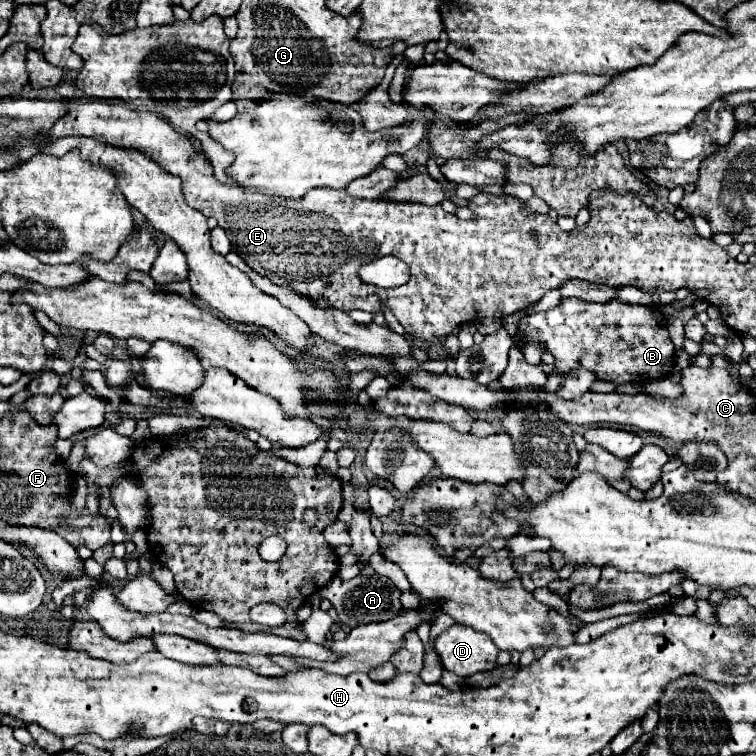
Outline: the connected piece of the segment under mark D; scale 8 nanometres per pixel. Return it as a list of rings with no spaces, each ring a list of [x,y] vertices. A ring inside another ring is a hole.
[[[452,625],[440,633],[434,641],[434,651],[440,655],[444,669],[460,677],[494,669],[498,655],[498,647],[486,633],[464,625]]]

